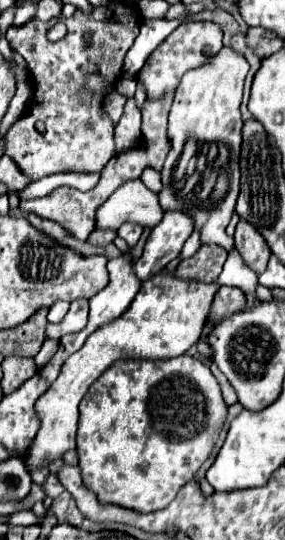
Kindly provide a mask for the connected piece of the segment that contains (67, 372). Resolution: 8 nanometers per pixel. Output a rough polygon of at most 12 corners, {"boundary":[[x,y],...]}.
{"boundary":[[234,247],[218,283],[160,271],[66,359],[34,409],[26,465],[76,449],[78,403],[122,359],[172,359],[218,285],[256,295]]}

